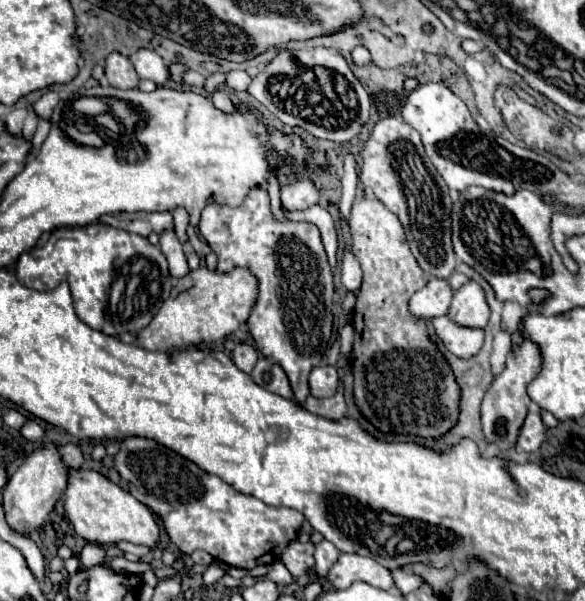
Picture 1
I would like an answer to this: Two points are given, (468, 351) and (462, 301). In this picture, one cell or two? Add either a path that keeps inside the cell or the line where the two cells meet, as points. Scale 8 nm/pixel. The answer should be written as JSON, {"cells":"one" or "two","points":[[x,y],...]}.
{"cells":"two","points":[[447,315],[447,318],[449,318],[451,322],[457,324],[457,326],[464,326],[465,328],[480,328],[485,330]]}

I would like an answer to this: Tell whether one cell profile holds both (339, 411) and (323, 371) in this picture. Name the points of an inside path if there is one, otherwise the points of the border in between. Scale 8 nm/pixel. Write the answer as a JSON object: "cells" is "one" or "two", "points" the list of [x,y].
{"cells":"two","points":[[310,395],[313,395],[315,398],[330,398],[338,392],[338,387],[340,387],[341,385]]}

